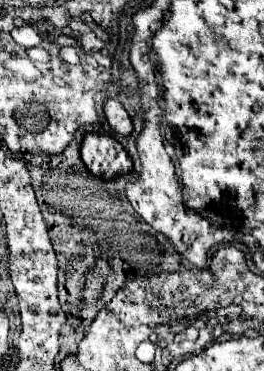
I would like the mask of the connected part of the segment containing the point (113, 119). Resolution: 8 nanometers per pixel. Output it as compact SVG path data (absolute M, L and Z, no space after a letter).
M108 99L108 101L104 103L104 113L106 113L106 119L108 119L110 127L114 129L114 133L118 133L118 135L122 135L122 137L128 137L128 135L134 131L132 119L130 119L130 115L126 113L126 109L120 105L120 101Z

